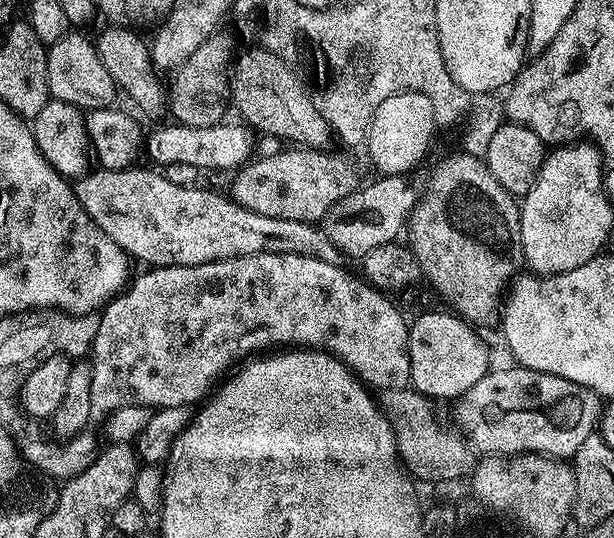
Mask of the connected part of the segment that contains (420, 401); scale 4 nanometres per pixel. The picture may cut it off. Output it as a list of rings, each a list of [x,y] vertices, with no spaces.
[[[411,386],[386,389],[378,395],[380,412],[386,417],[396,438],[396,453],[407,474],[421,483],[448,483],[451,479],[471,476],[474,470],[474,451],[455,430],[447,431],[436,420],[433,400]]]

